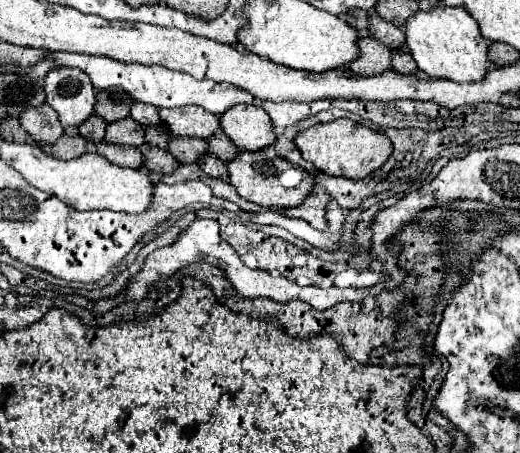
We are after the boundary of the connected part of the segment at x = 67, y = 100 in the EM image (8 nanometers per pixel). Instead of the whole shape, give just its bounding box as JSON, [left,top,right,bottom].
[44,68,94,128]

